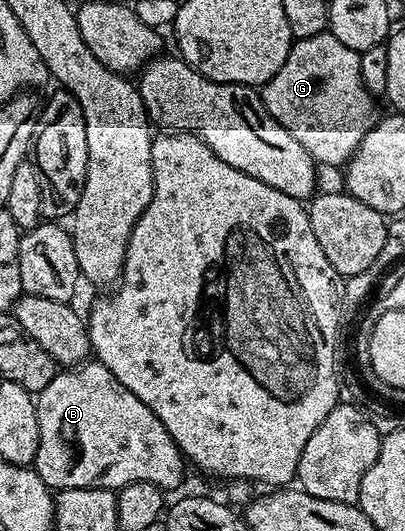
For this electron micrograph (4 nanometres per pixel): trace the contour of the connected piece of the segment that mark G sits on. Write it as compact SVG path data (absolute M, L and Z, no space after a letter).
M327 31L299 38L286 55L286 63L262 87L262 96L266 111L321 166L347 166L378 117L377 102L362 83L360 54L346 47L346 43L338 43Z

